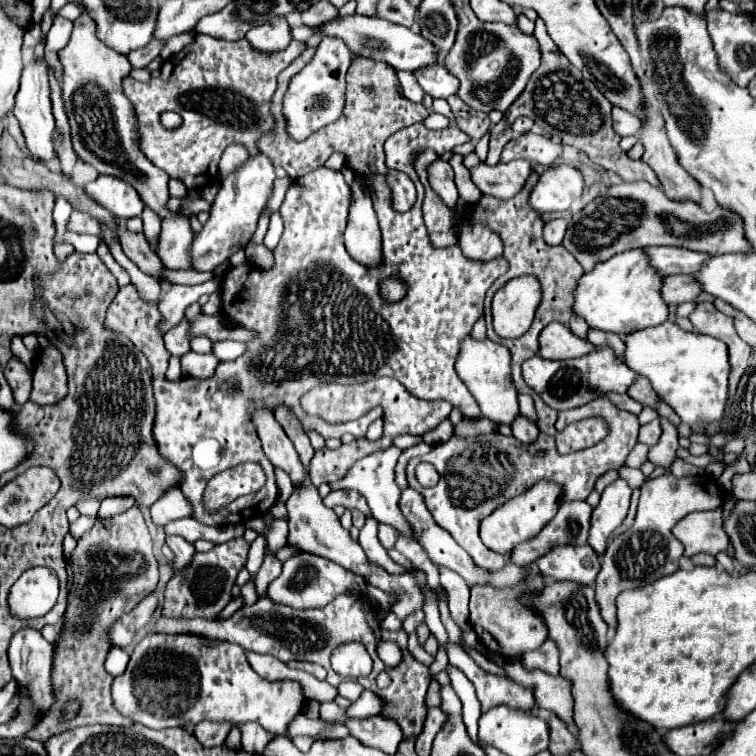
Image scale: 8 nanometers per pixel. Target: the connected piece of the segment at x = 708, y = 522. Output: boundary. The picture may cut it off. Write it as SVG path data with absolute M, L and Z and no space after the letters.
M722 508L710 512L690 512L674 526L672 532L684 544L684 556L688 558L702 552L716 556L730 546L724 532Z

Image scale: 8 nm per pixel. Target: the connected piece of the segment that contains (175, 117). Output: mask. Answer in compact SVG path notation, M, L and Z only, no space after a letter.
M172 111L163 112L160 120L166 129L175 129L182 124L182 118L180 115L177 113L172 113Z

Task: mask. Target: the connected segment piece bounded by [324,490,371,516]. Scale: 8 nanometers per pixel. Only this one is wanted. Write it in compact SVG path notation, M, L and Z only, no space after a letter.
M334 490L324 498L324 506L328 506L328 508L334 508L338 504L342 504L348 510L356 508L356 510L364 512L366 516L371 516L371 511L366 504L366 500L364 500L364 496L356 490Z

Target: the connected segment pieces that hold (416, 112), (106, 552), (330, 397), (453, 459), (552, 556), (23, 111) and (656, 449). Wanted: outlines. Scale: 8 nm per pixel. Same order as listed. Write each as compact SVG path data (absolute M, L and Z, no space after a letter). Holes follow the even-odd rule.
M308 48L304 50L304 54L300 54L300 58L296 58L286 70L280 72L278 76L278 88L272 96L272 104L270 104L270 112L274 118L274 128L266 134L262 134L262 138L256 142L258 150L264 150L264 154L268 154L272 158L272 162L276 162L276 166L282 166L290 178L298 178L308 174L310 170L316 170L318 166L324 166L324 162L338 150L345 156L345 164L357 176L359 174L372 174L373 179L377 174L383 174L385 181L392 192L392 206L398 212L408 211L416 200L416 189L410 178L403 172L389 169L385 165L385 153L383 149L384 140L394 134L400 128L406 128L410 124L422 122L428 116L428 110L424 108L424 104L414 104L408 102L408 98L404 98L404 94L400 94L400 82L396 72L392 70L392 66L380 66L380 62L372 62L368 58L354 58L352 66L348 70L348 92L346 92L346 110L340 116L338 122L324 126L324 130L318 130L316 134L312 134L312 138L304 140L304 142L288 142L288 136L284 134L284 116L282 116L282 96L288 88L288 80L302 70L304 62L308 62L308 58L312 58L316 48Z
M130 508L126 514L118 514L112 518L100 518L92 530L88 530L76 544L76 550L70 558L72 562L72 588L68 592L68 608L64 612L64 624L58 628L58 638L54 642L54 662L52 662L52 690L54 690L54 706L50 712L40 718L38 724L32 726L32 730L26 734L26 738L34 738L38 742L46 742L52 734L64 732L82 726L82 724L116 724L116 726L132 726L134 722L126 716L122 716L114 704L110 686L114 676L106 672L104 660L110 652L110 630L112 624L126 612L130 612L144 596L152 594L158 584L158 562L152 552L152 538L148 532L148 526L144 522L144 516L140 508ZM70 698L78 698L82 702L80 714L74 720L62 721L62 708L64 702Z
M391 377L370 378L357 384L328 382L328 384L320 384L312 388L302 398L302 406L308 414L320 414L324 420L332 424L344 422L344 420L356 420L363 416L364 412L374 408L376 403L384 410L384 438L388 440L400 434L422 436L434 430L442 420L446 420L452 410L448 402L424 402L424 400L414 398L398 380Z
M598 398L596 402L588 402L588 406L560 412L556 430L562 430L568 424L584 420L588 416L602 416L610 426L608 438L604 438L604 442L598 442L592 448L578 450L572 454L560 454L556 450L554 438L544 432L540 432L538 440L532 446L520 446L516 438L508 438L498 432L484 434L478 438L452 436L448 442L436 444L426 456L412 458L412 462L406 468L408 484L424 496L424 502L432 512L434 520L444 530L448 530L460 546L464 546L464 550L470 554L478 568L484 568L488 572L502 570L506 566L506 558L484 546L484 542L478 536L480 520L490 516L506 500L522 494L538 480L554 480L556 484L560 484L564 488L564 500L586 500L588 494L594 490L594 482L604 472L612 468L618 470L626 462L628 452L634 448L638 436L638 418L626 410L616 408L608 398ZM540 452L544 452L544 456L540 456ZM420 462L430 462L438 470L440 482L434 488L422 488L418 484L414 470Z
M554 546L536 564L552 580L574 580L582 584L592 584L600 572L598 554L590 546Z
M26 60L26 68L22 72L22 82L20 82L20 90L16 94L16 104L14 104L14 116L18 118L22 132L26 136L26 144L28 150L32 152L32 156L40 158L42 162L48 162L54 158L54 150L52 150L52 130L54 130L54 116L52 116L52 104L50 104L50 86L48 86L48 72L46 72L46 64L44 62L32 62Z
M662 418L660 424L662 424L662 436L660 436L660 442L650 448L648 460L652 464L658 464L658 466L666 466L668 468L676 460L678 432L676 432L676 426L672 422L668 422L666 418Z

